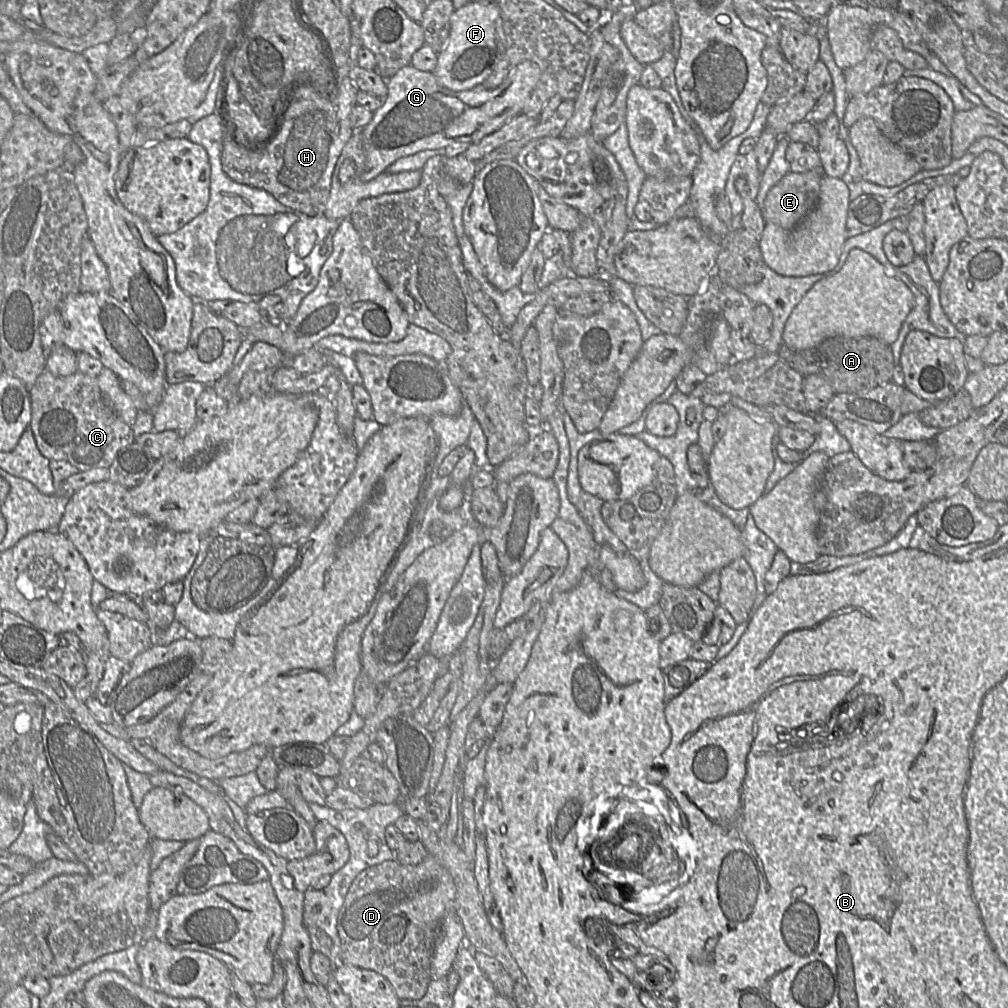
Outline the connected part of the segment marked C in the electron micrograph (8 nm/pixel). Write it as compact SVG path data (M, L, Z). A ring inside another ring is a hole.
M45 369L29 388L31 400L31 421L28 429L34 435L41 454L49 460L63 460L79 471L108 468L123 447L136 442L132 428L121 420L104 401L97 377L80 371L69 376L55 376Z

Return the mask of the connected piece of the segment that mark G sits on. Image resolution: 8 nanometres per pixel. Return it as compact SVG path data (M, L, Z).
M524 61L495 89L479 84L470 90L453 91L439 85L433 72L420 71L411 65L402 67L386 80L388 93L383 104L363 129L366 159L358 177L363 182L369 182L386 172L397 159L424 150L445 148L455 142L478 143L522 112L540 76L537 63Z

